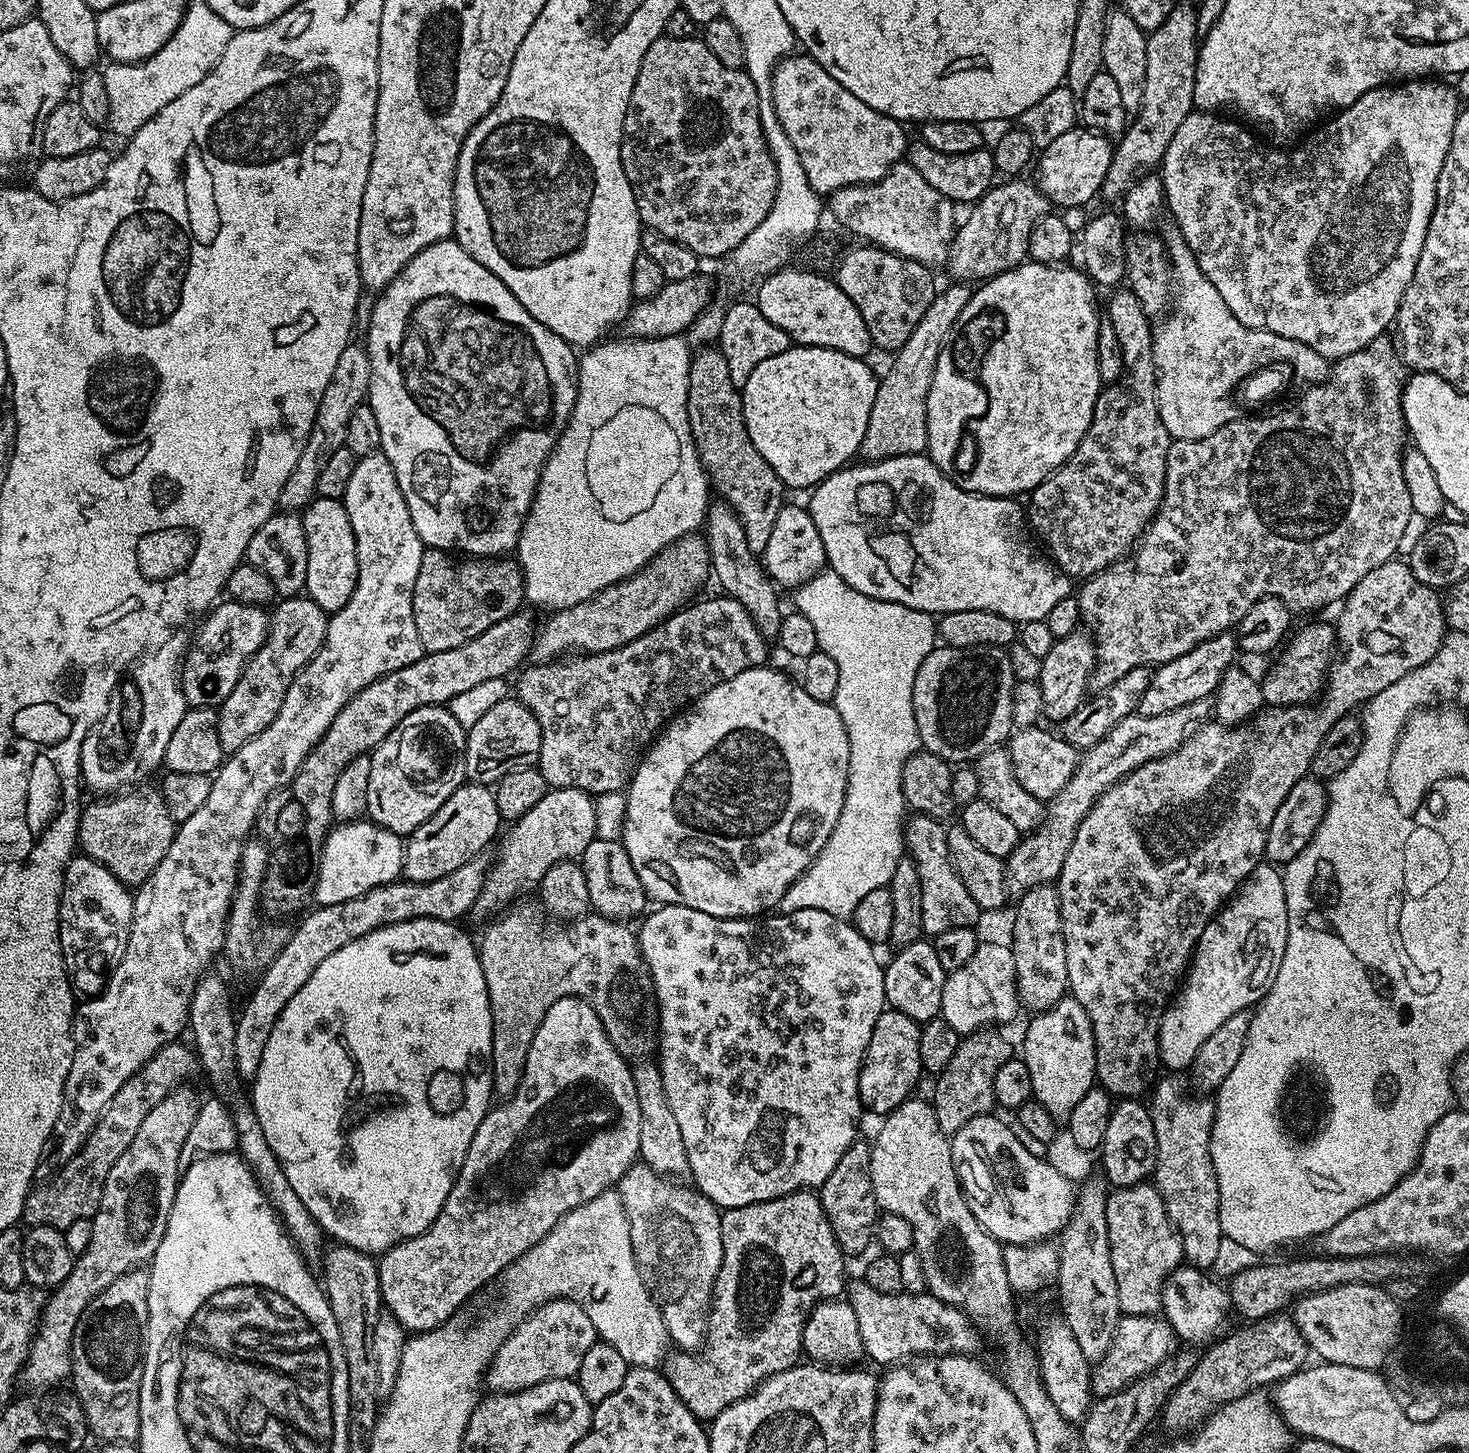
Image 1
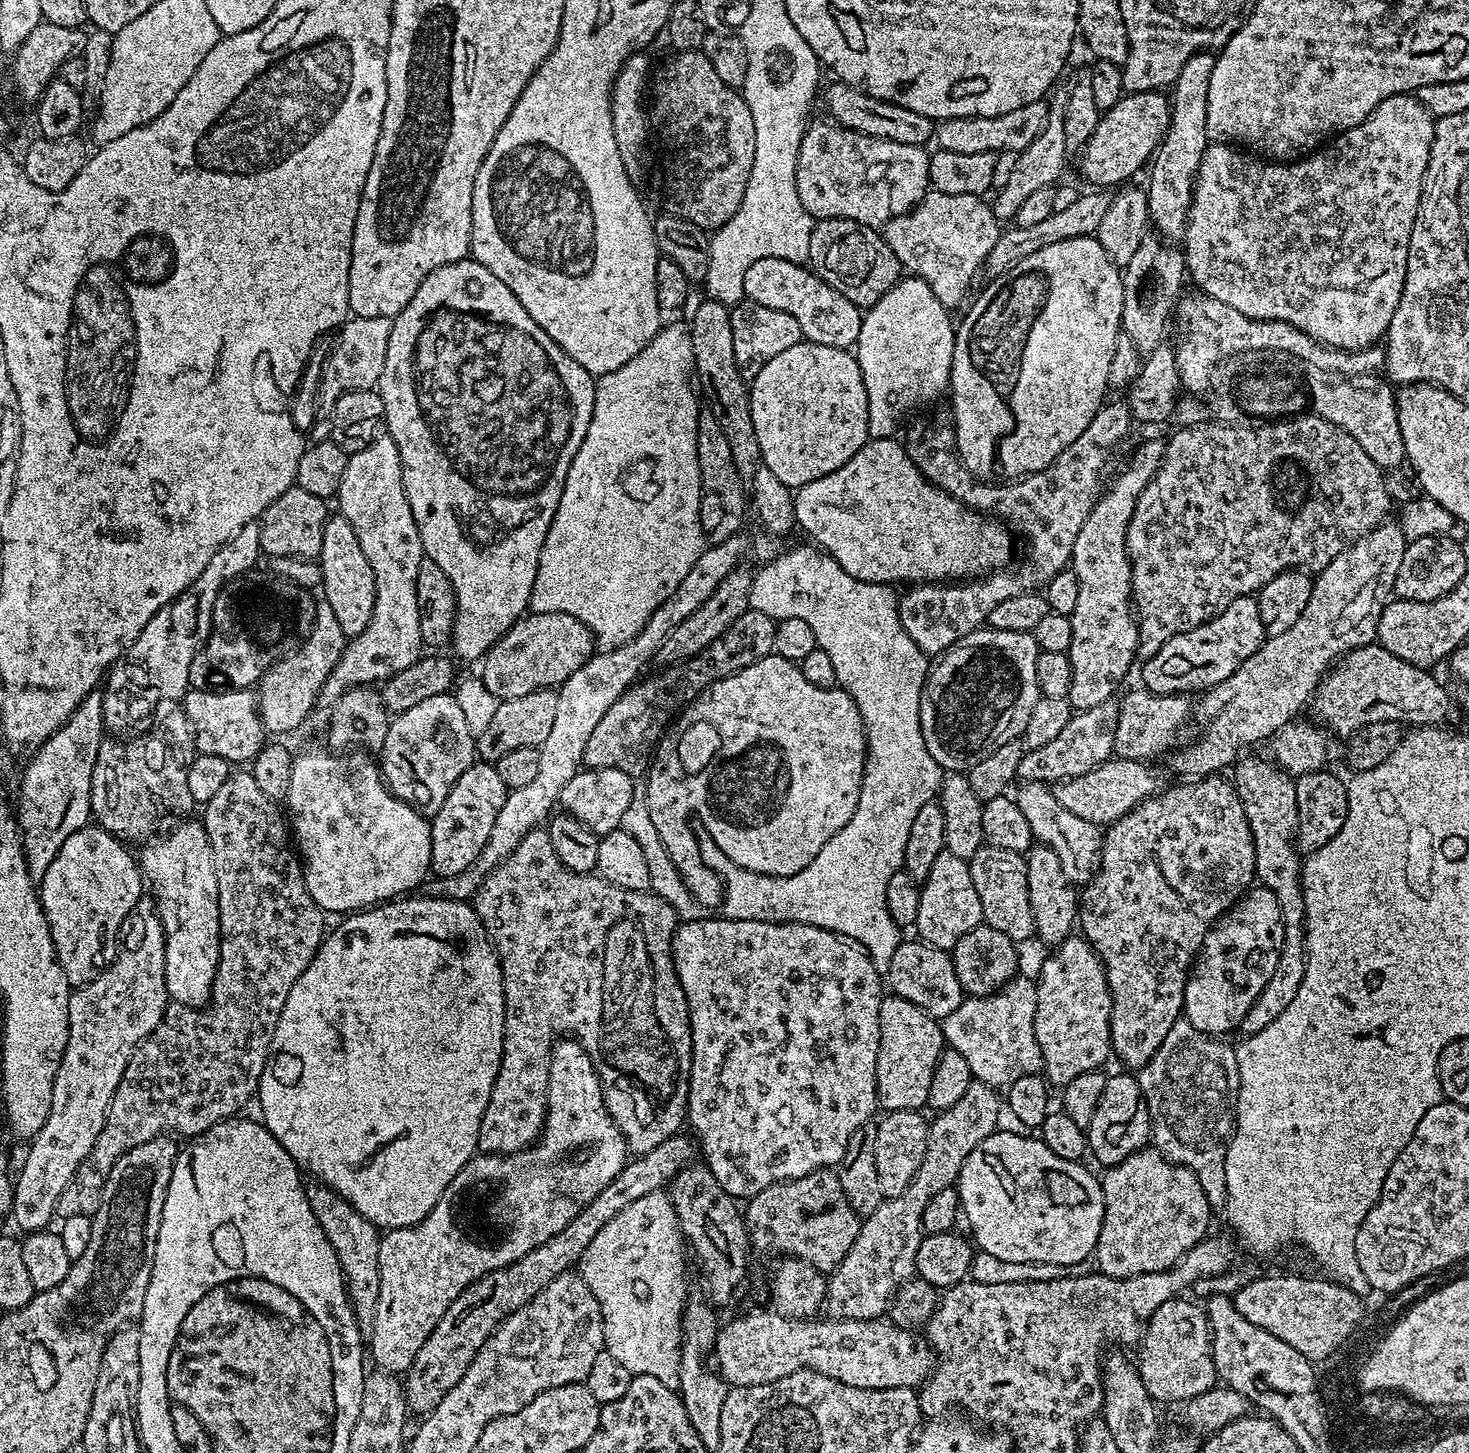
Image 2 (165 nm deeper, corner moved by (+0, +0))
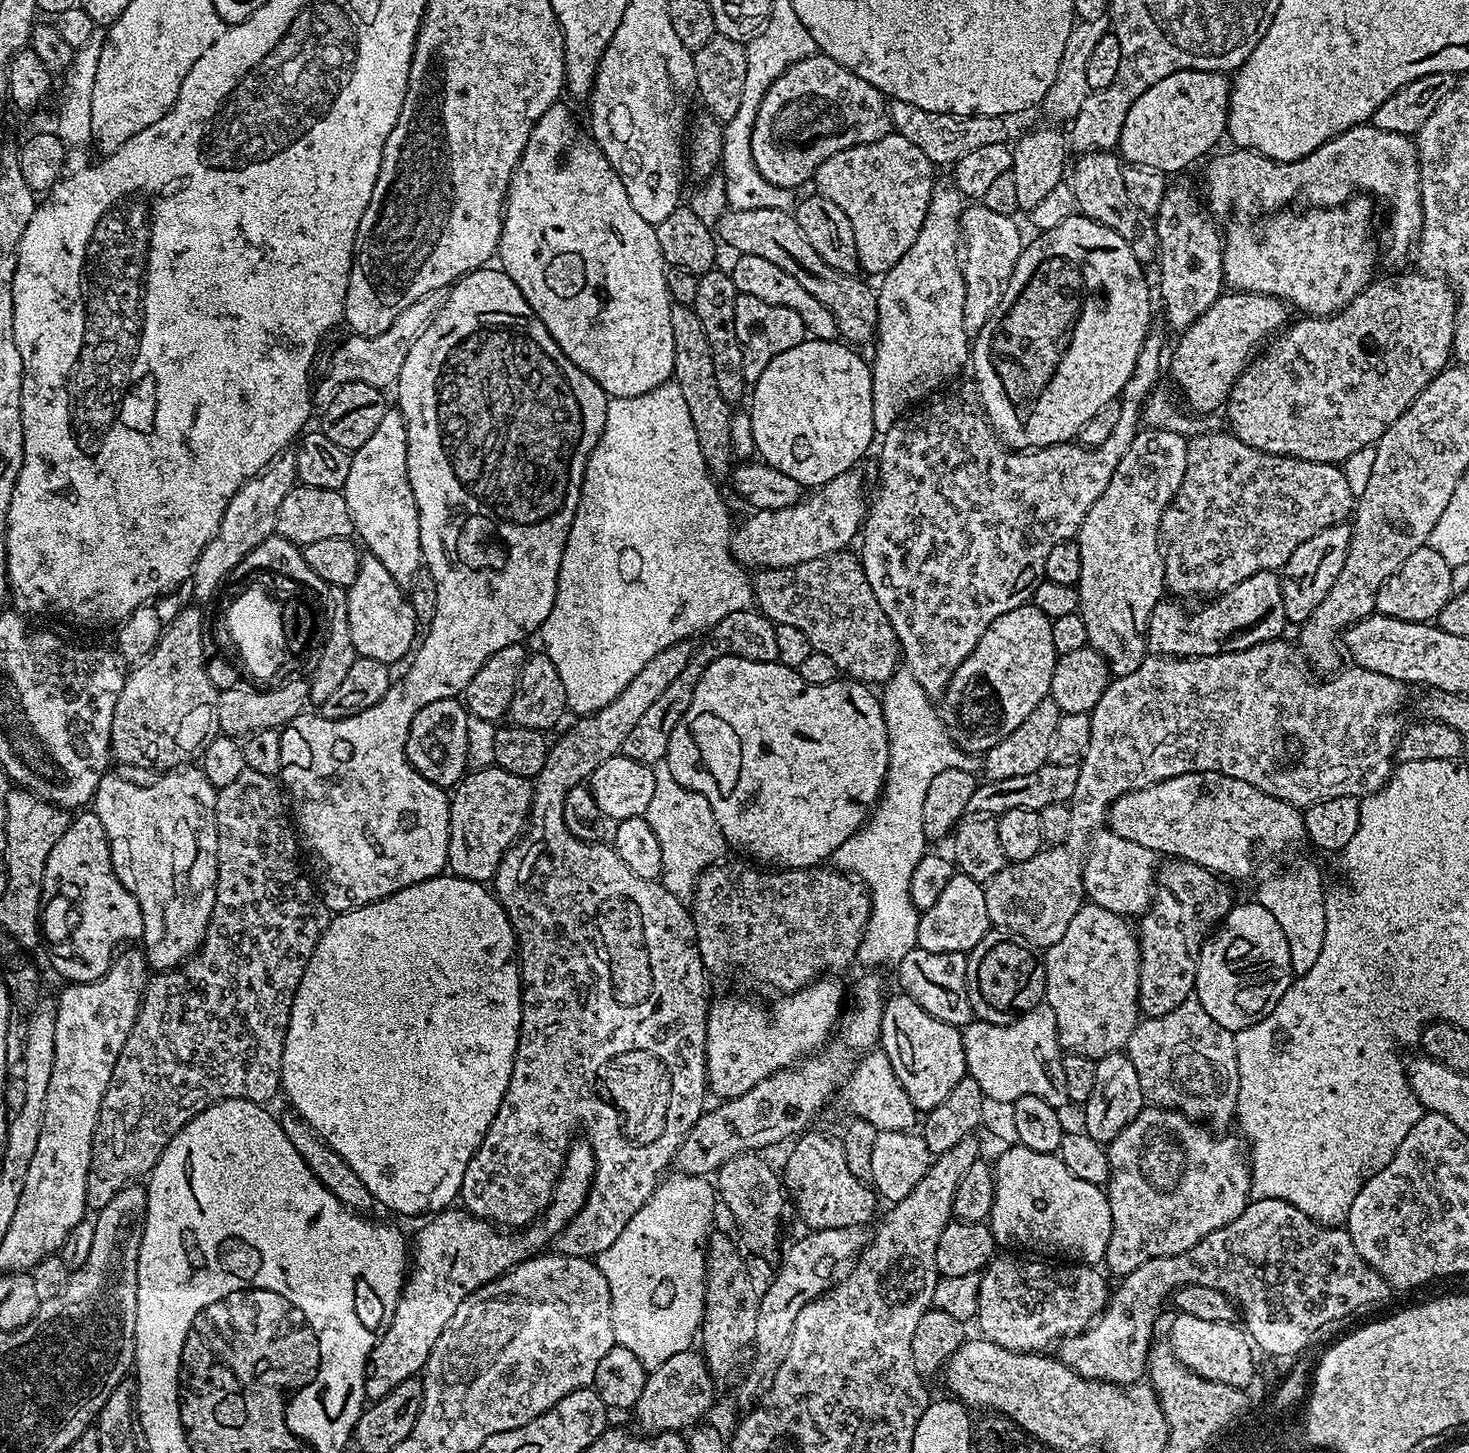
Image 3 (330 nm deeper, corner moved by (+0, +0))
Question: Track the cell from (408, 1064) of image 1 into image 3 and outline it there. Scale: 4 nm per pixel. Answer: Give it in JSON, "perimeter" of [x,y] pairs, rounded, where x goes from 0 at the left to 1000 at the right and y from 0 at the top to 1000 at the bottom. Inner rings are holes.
{"perimeter":[[[300,602],[293,604],[290,607],[285,607],[282,610],[276,610],[276,613],[271,613],[263,618],[255,619],[253,622],[242,625],[238,628],[228,628],[224,632],[222,640],[216,646],[216,648],[214,651],[214,657],[206,670],[204,678],[197,695],[197,703],[195,709],[193,722],[192,723],[192,734],[191,734],[192,754],[194,754],[199,759],[197,760],[198,765],[206,769],[214,778],[215,781],[219,785],[221,785],[225,790],[230,791],[230,794],[233,797],[236,797],[236,802],[238,802],[238,805],[241,805],[241,808],[244,808],[244,811],[246,811],[246,816],[249,816],[249,819],[252,819],[254,827],[257,829],[259,829],[260,831],[265,831],[267,834],[270,834],[272,837],[286,837],[288,834],[291,834],[291,836],[302,834],[303,831],[306,831],[312,824],[314,811],[317,808],[317,802],[320,802],[320,797],[323,797],[323,794],[327,791],[328,783],[331,783],[331,778],[334,775],[334,772],[336,772],[336,767],[339,767],[339,761],[342,761],[342,756],[344,753],[344,747],[347,745],[347,739],[350,734],[350,725],[353,720],[353,714],[354,714],[354,701],[355,701],[353,650],[344,626],[339,621],[337,616],[333,612],[332,614],[329,611],[332,610],[329,608],[323,606],[316,606],[314,603]]]}

